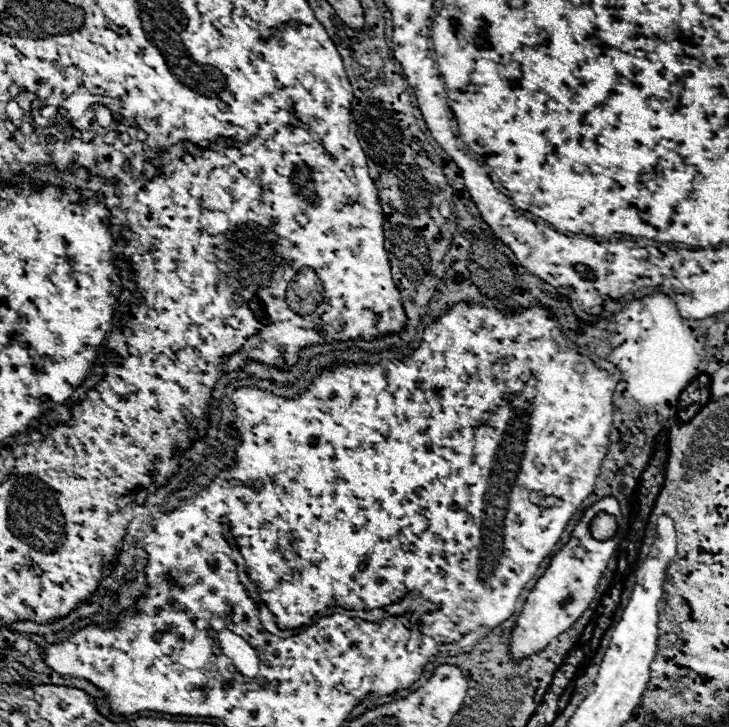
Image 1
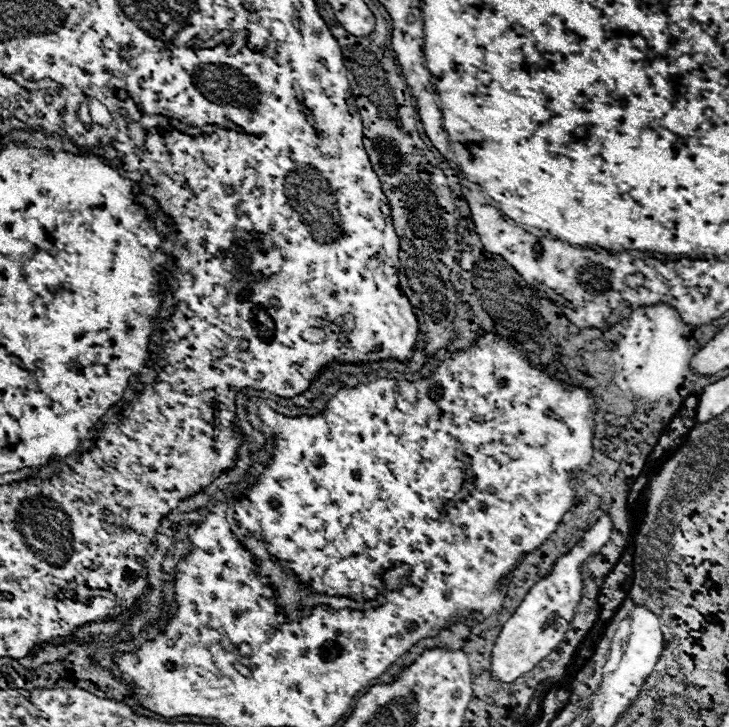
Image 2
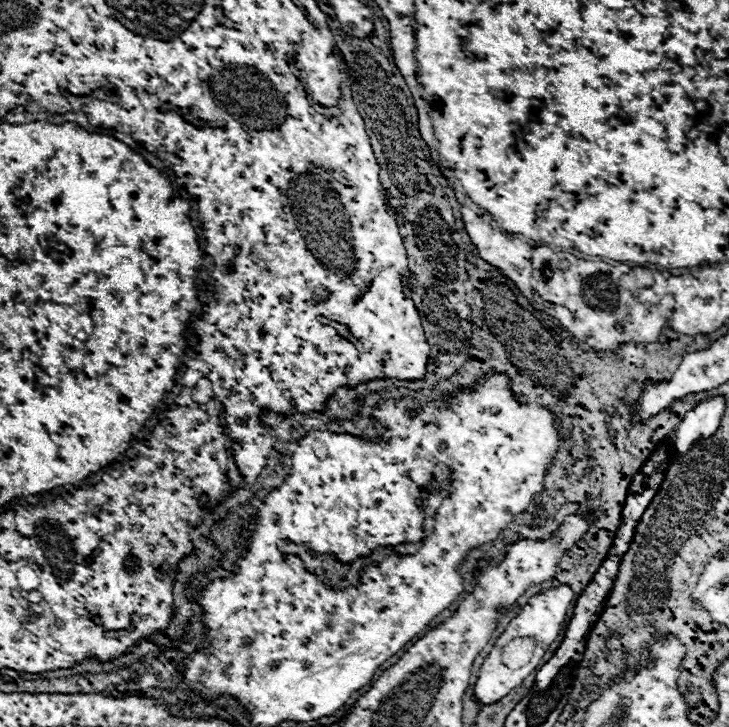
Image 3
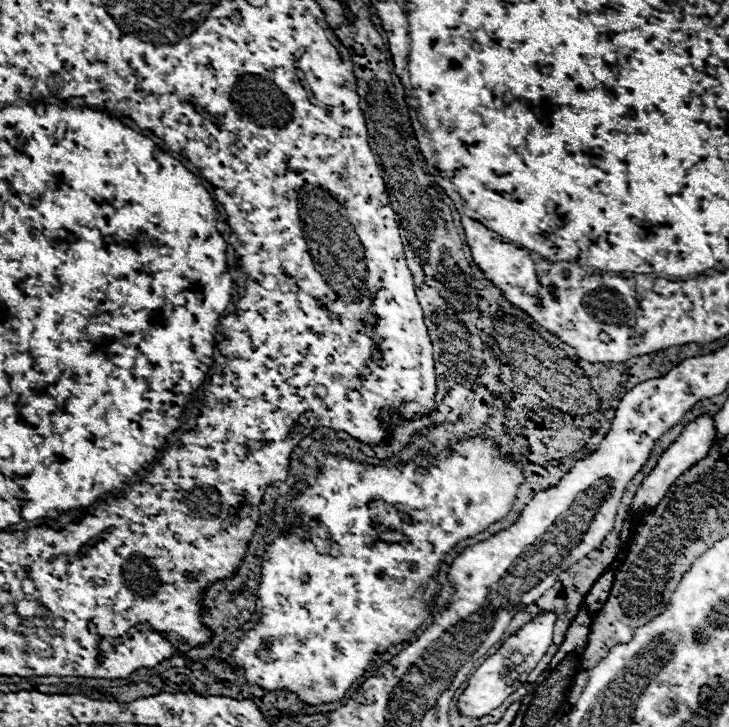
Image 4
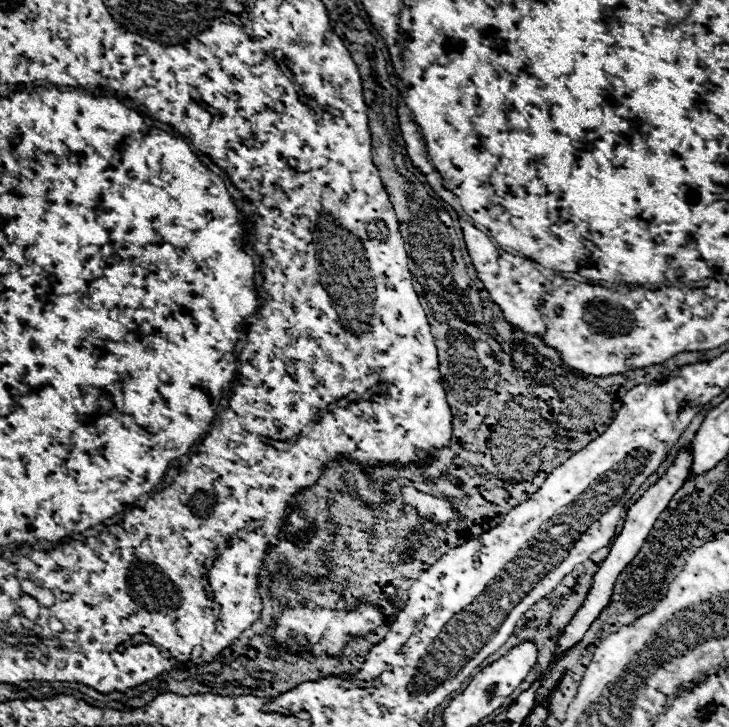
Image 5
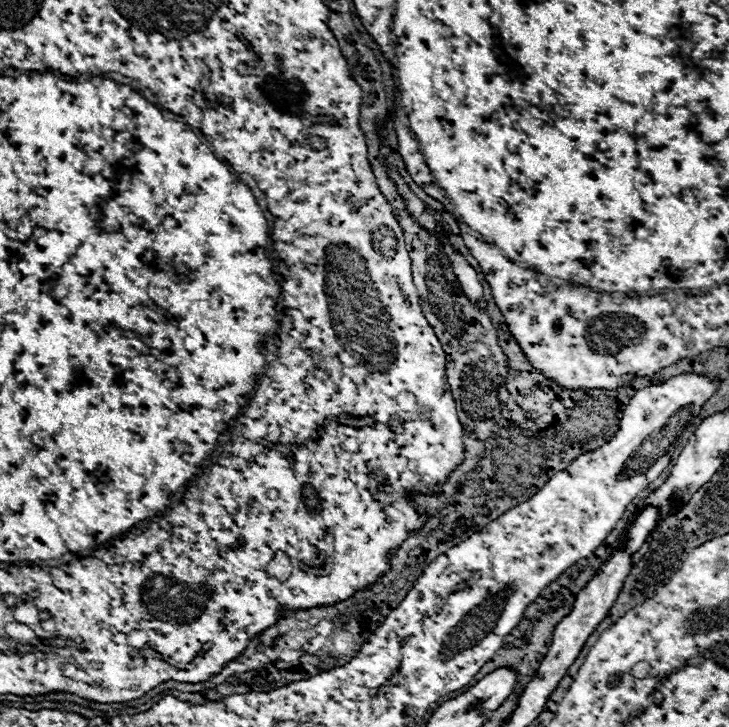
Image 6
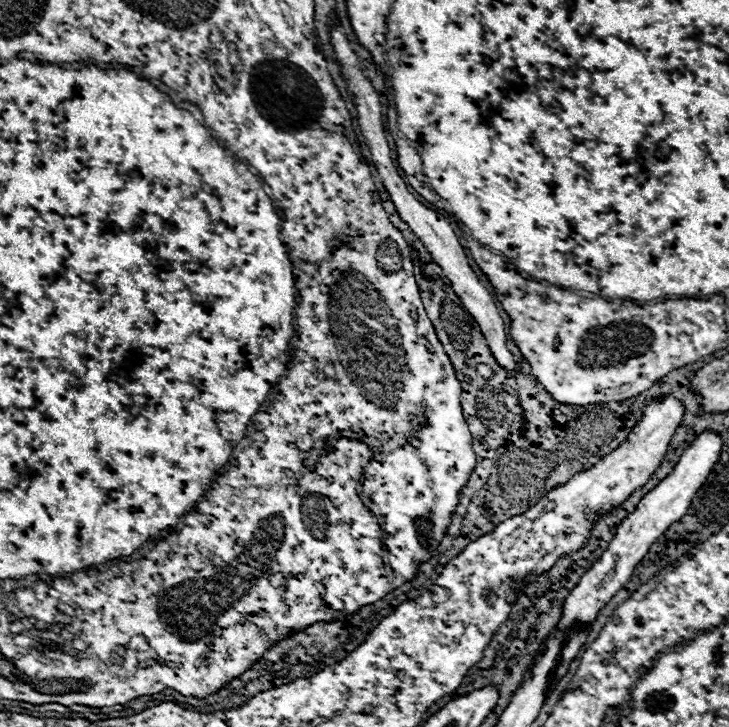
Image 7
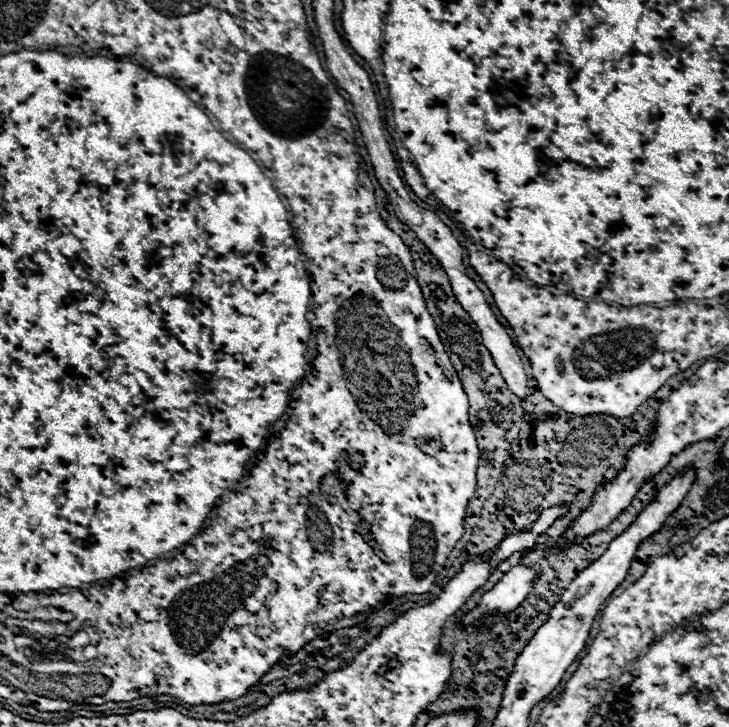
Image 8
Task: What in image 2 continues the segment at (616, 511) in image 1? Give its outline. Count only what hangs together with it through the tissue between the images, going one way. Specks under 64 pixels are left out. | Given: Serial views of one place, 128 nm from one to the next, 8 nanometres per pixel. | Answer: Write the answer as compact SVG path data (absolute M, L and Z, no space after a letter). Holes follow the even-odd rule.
M602 512L602 516L586 530L582 540L564 556L560 556L546 578L536 582L512 618L502 626L502 632L492 648L492 678L496 682L514 682L528 670L532 670L542 658L546 658L556 644L562 642L578 602L582 600L582 564L590 556L602 550L610 540L614 524L610 514Z

